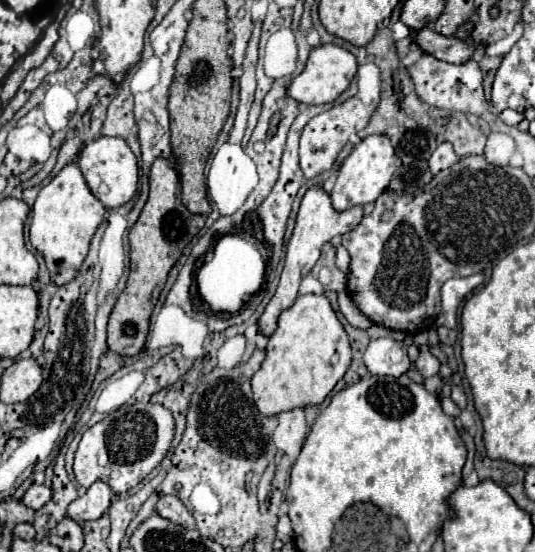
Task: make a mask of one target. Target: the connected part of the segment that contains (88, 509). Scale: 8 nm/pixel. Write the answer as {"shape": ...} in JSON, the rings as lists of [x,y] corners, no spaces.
{"shape":[[[95,482],[85,490],[85,494],[81,494],[77,500],[69,504],[67,516],[71,520],[83,520],[83,522],[97,520],[107,512],[111,498],[113,498],[111,488],[105,482]]]}

